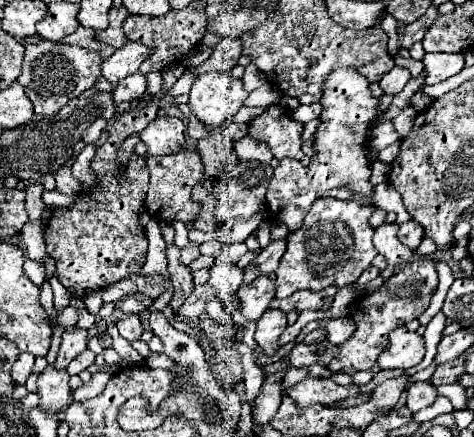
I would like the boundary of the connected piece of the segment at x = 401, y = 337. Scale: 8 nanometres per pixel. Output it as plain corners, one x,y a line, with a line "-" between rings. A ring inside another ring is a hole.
398,327
390,333
390,343
378,357
378,365
382,369
410,369
424,359
424,353
424,337

